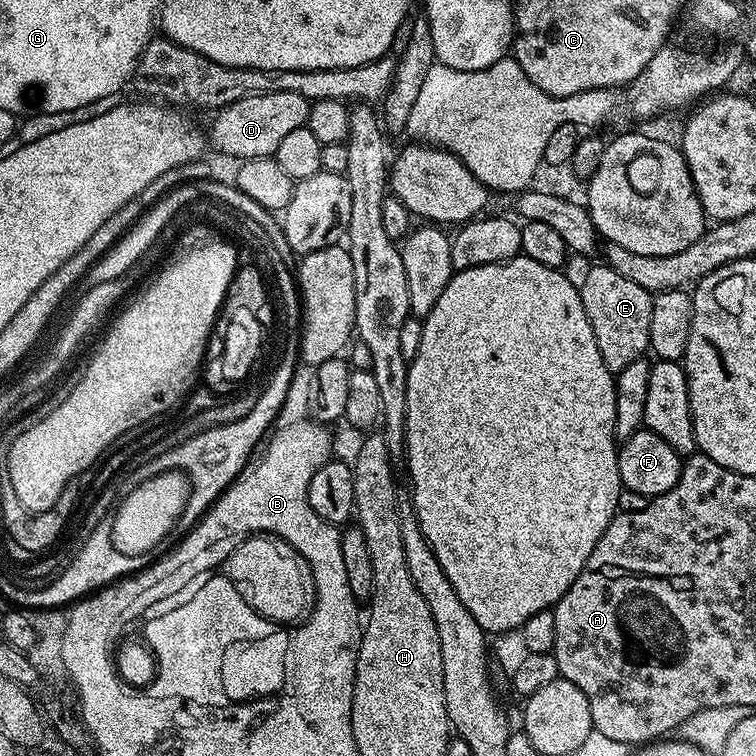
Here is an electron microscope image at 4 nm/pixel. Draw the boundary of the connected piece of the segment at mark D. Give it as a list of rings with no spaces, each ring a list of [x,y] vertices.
[[[279,92],[278,94],[258,94],[242,98],[230,106],[219,109],[212,120],[210,144],[217,152],[236,156],[239,160],[253,160],[255,156],[275,157],[282,138],[290,130],[298,130],[308,123],[310,101],[302,94]]]

